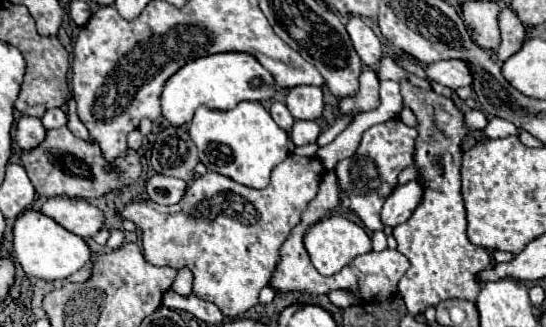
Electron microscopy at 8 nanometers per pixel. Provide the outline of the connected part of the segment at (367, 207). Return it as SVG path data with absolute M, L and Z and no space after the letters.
M392 119L364 131L362 141L352 157L352 161L340 161L336 165L336 177L340 187L340 201L344 207L352 209L370 231L382 231L380 211L388 195L398 185L398 175L402 169L414 163L414 143L418 131L404 125L400 119Z

